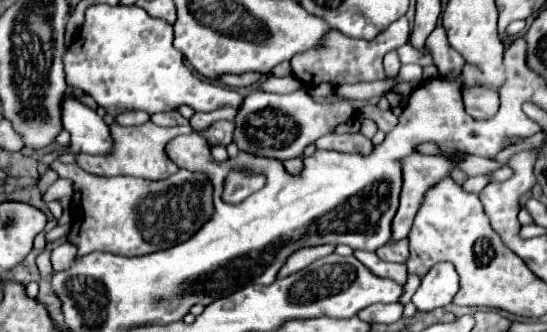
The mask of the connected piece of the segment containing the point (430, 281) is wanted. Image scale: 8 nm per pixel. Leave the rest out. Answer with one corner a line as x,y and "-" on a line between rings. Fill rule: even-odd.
447,261
437,263
421,281
419,289
413,295
413,303
419,311
433,311
445,307
453,301
459,289
459,277
453,265

